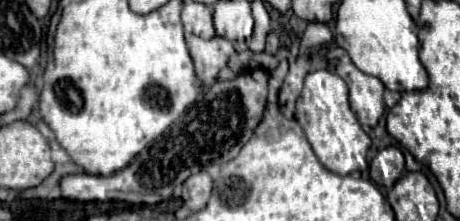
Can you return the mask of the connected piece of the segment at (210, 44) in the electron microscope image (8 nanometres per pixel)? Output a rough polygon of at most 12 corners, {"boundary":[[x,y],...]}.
{"boundary":[[187,35],[197,75],[207,85],[233,55],[225,38]]}

